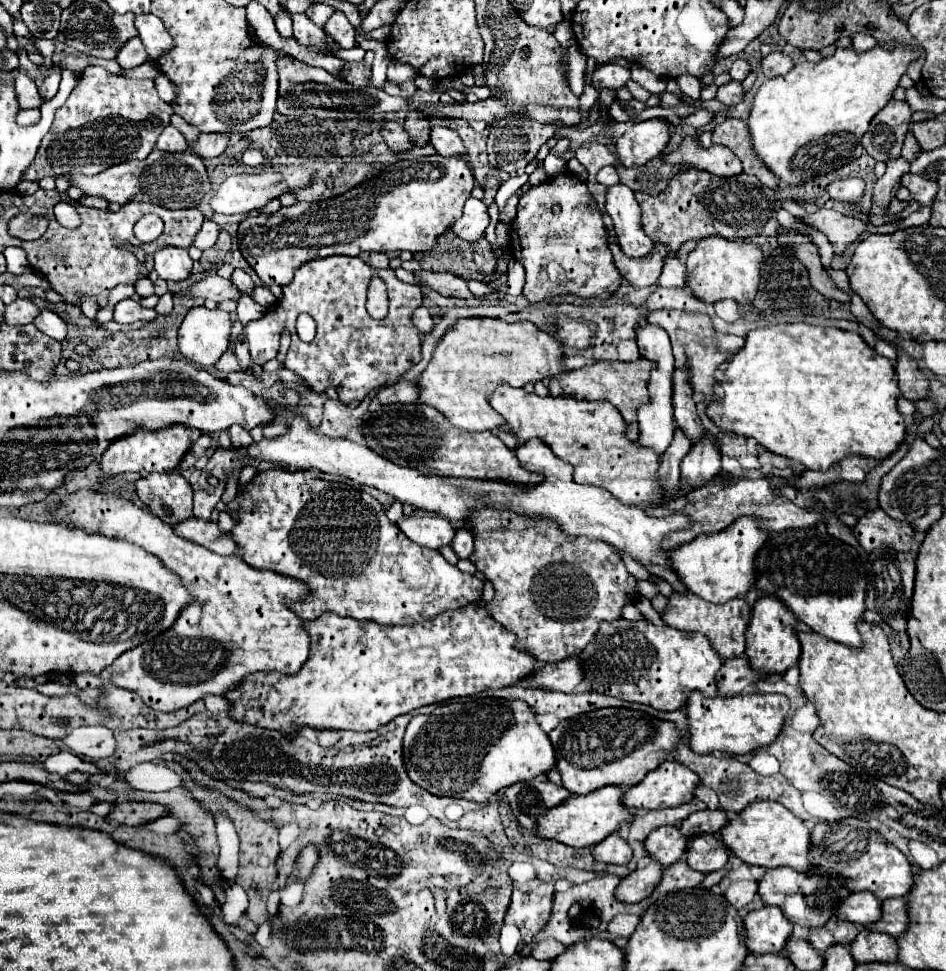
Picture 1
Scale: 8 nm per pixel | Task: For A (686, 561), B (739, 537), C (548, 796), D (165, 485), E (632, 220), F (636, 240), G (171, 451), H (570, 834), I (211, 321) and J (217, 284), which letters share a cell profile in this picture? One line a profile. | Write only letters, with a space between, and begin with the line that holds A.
A B
C
D
E F
G
H
I
J

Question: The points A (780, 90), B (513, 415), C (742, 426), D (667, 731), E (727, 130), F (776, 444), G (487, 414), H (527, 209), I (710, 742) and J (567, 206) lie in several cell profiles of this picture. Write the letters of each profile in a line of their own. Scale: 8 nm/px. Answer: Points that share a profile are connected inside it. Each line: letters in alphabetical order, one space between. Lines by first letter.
A
B
C F
D
E
G
H J
I

